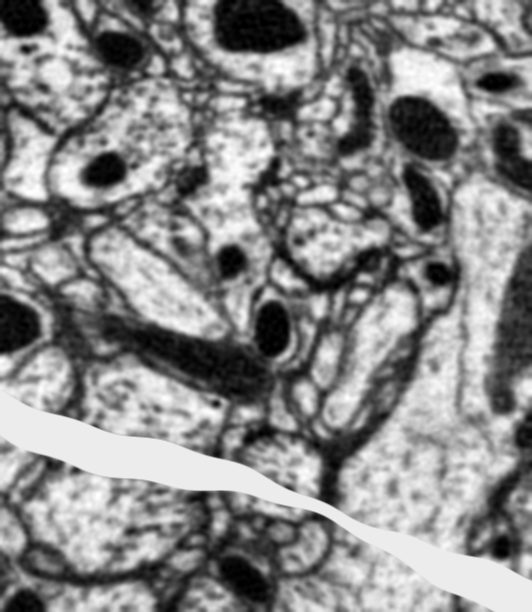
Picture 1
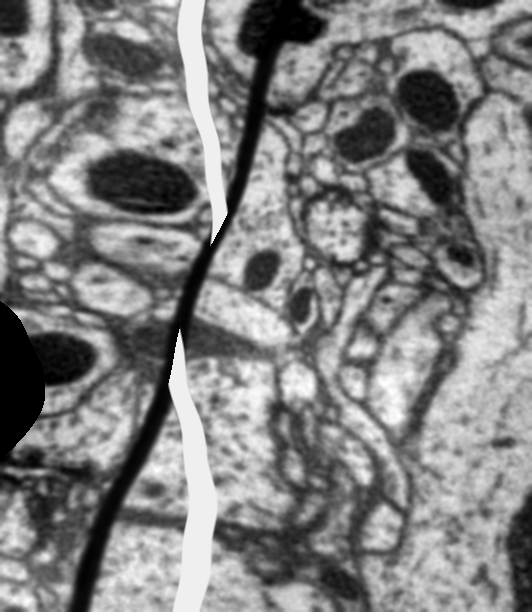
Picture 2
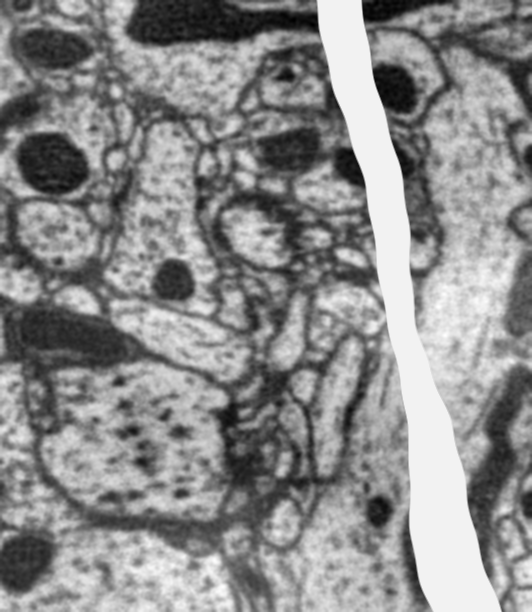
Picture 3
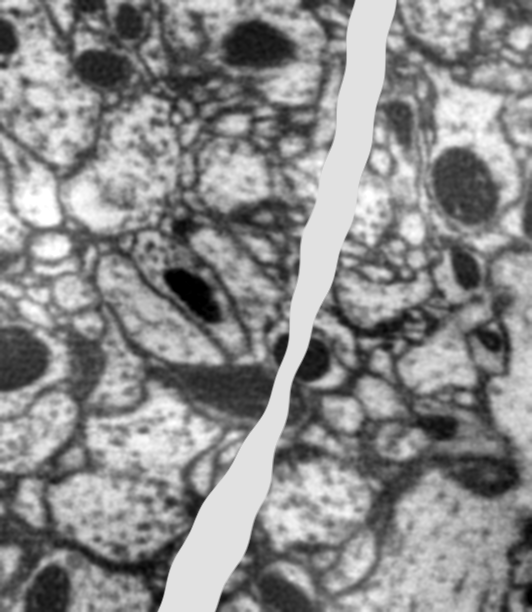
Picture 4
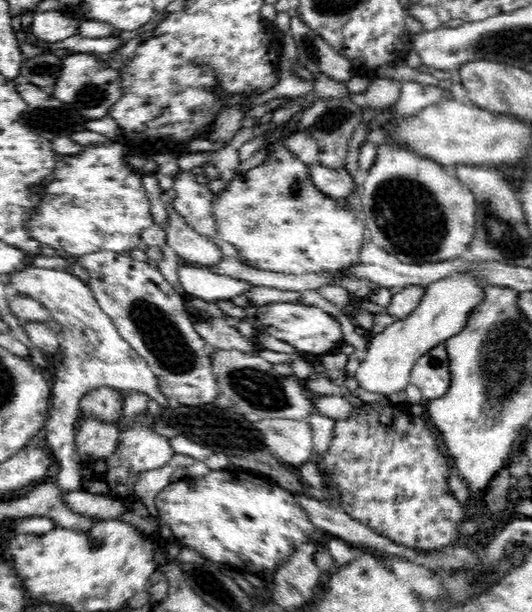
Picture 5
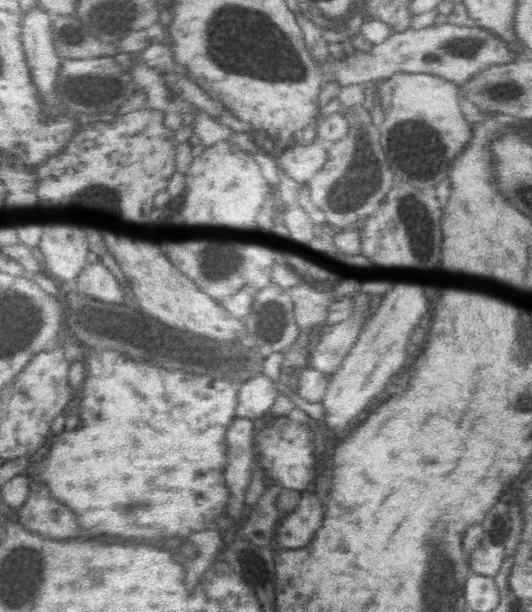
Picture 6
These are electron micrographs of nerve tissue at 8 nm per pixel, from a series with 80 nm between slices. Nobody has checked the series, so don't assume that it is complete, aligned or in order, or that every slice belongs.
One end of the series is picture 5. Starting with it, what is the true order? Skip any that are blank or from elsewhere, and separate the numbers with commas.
5, 4, 1, 6, 2, 3

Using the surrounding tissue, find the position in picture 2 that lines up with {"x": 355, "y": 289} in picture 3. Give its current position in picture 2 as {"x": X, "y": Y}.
{"x": 422, "y": 290}

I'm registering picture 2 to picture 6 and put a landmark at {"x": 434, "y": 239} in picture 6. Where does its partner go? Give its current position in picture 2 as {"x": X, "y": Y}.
{"x": 457, "y": 203}

